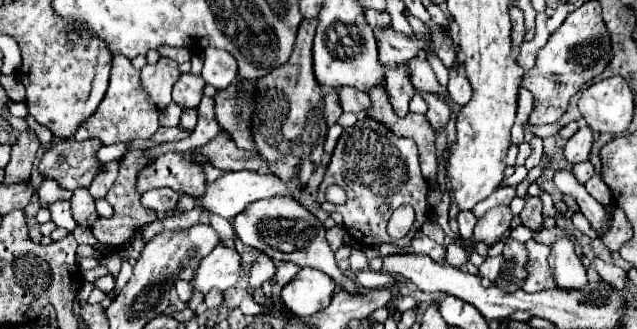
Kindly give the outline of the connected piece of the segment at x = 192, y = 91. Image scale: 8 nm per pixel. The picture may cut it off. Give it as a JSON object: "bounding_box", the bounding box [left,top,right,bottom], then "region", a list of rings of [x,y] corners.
{"bounding_box":[172,74,204,110],"region":[[[182,74],[180,80],[174,84],[172,98],[178,106],[182,106],[182,110],[196,110],[202,98],[202,90],[204,90],[204,82],[200,76]]]}

